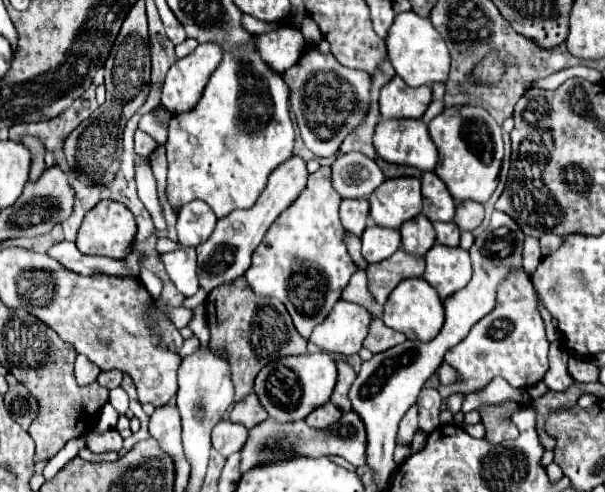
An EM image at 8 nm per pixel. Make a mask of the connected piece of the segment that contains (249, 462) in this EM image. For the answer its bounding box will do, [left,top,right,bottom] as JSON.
[241,412,367,472]

